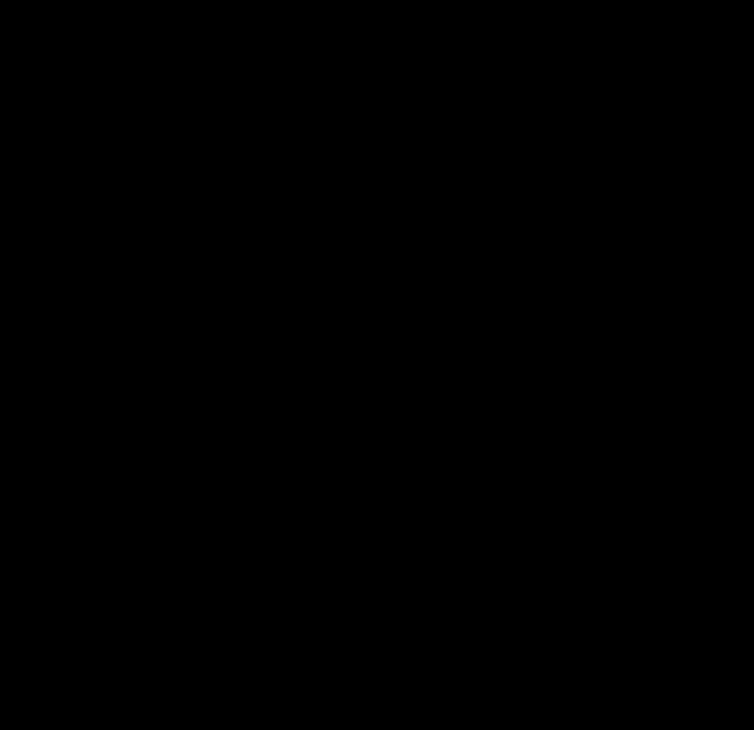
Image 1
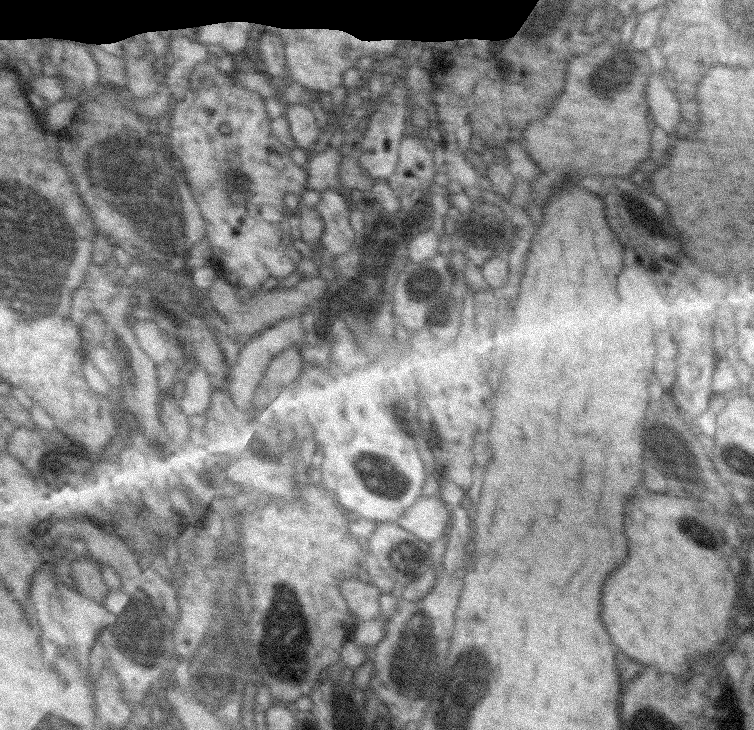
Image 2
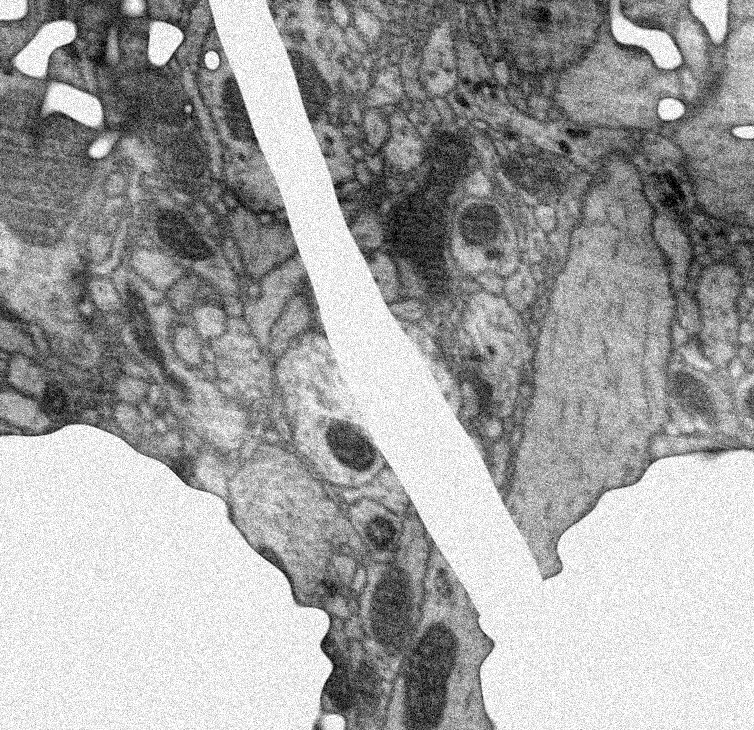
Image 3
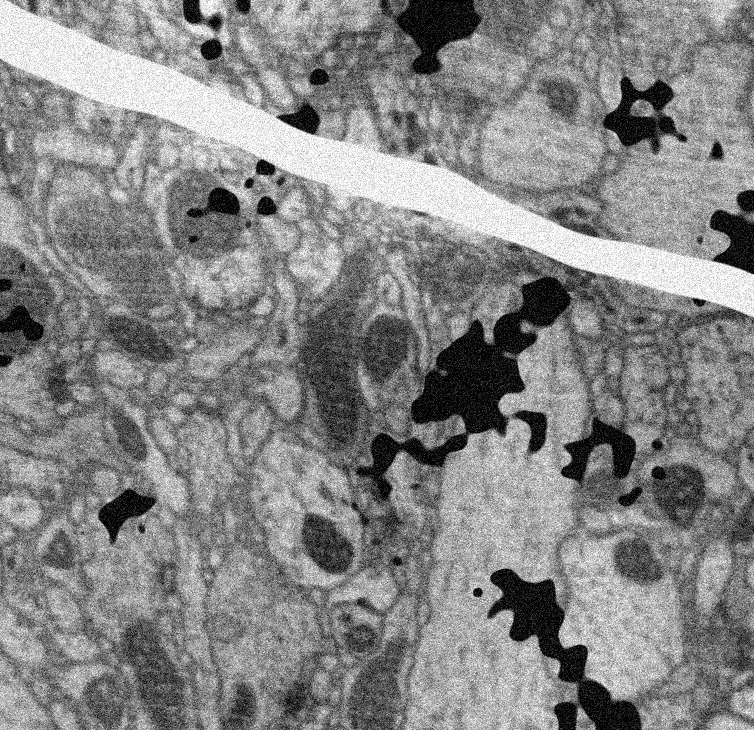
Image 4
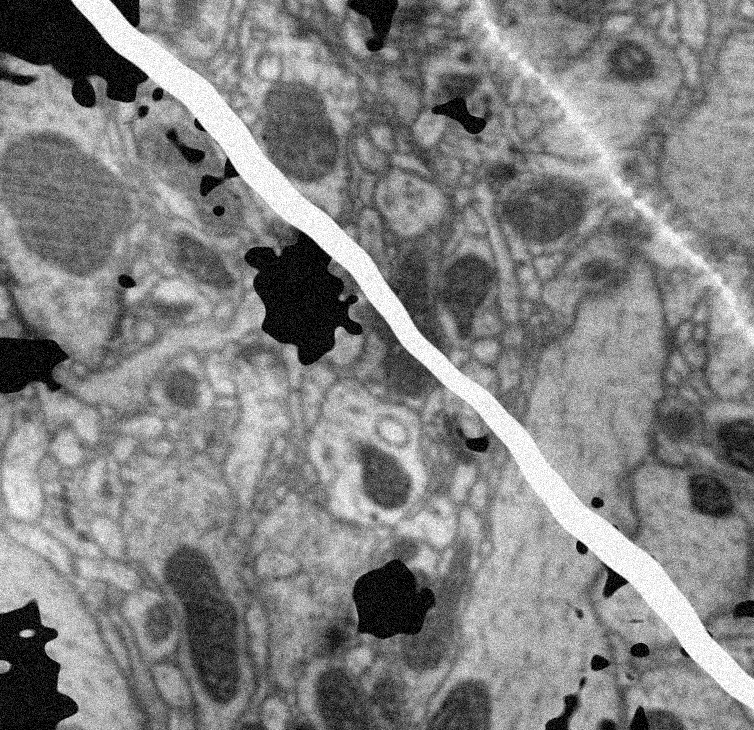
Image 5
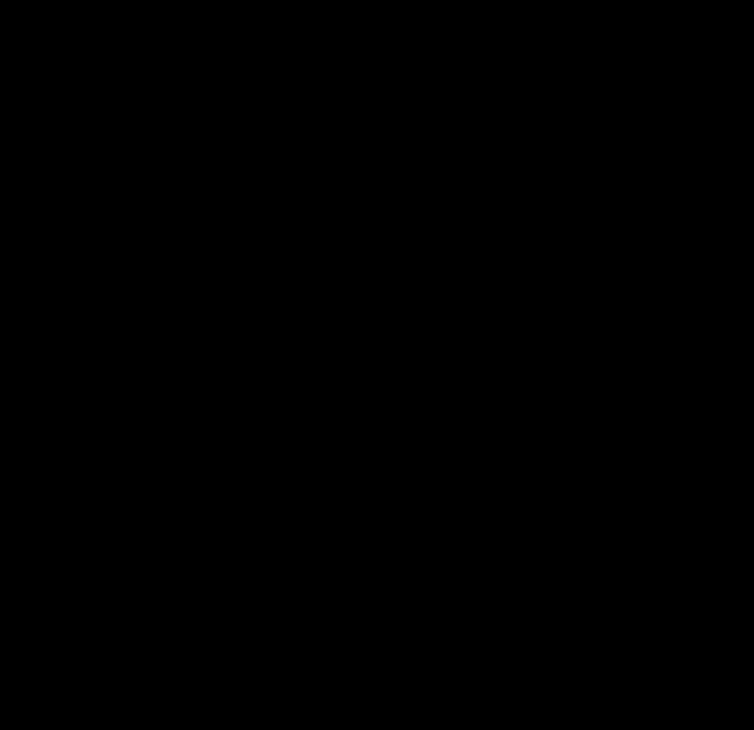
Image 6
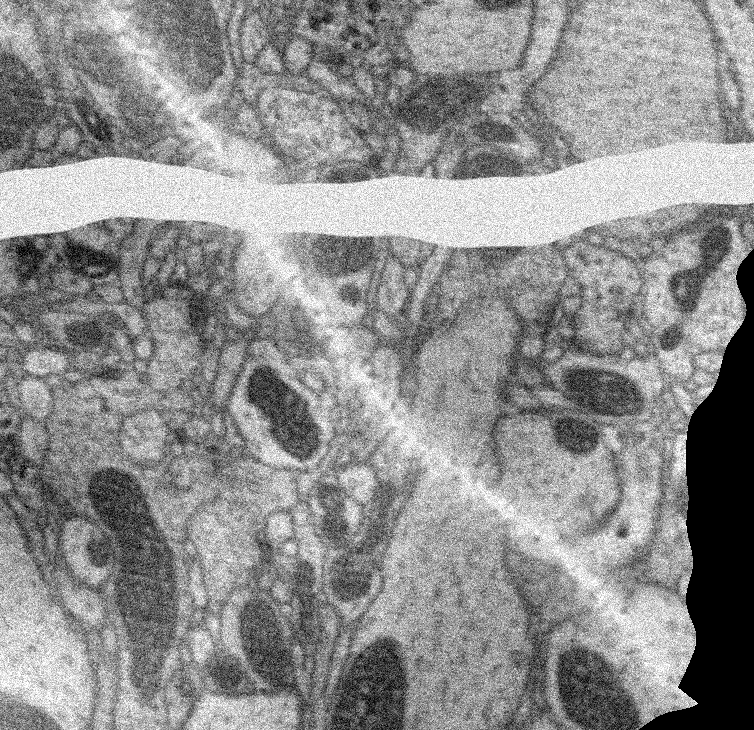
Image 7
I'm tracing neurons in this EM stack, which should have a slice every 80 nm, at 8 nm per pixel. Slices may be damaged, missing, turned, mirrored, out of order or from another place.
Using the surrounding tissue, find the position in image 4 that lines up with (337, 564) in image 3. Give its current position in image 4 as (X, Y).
(312, 674)

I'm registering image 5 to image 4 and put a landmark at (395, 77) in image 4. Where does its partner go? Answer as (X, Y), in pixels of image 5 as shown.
(474, 63)

